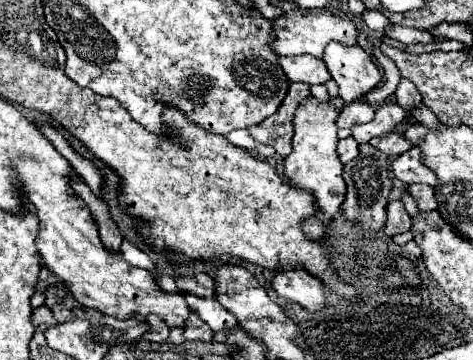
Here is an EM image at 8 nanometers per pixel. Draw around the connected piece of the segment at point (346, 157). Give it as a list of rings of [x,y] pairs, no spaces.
[[[347,137],[347,139],[341,139],[339,145],[337,145],[337,155],[339,155],[339,161],[345,165],[347,161],[355,159],[357,155],[357,141],[353,137]]]

